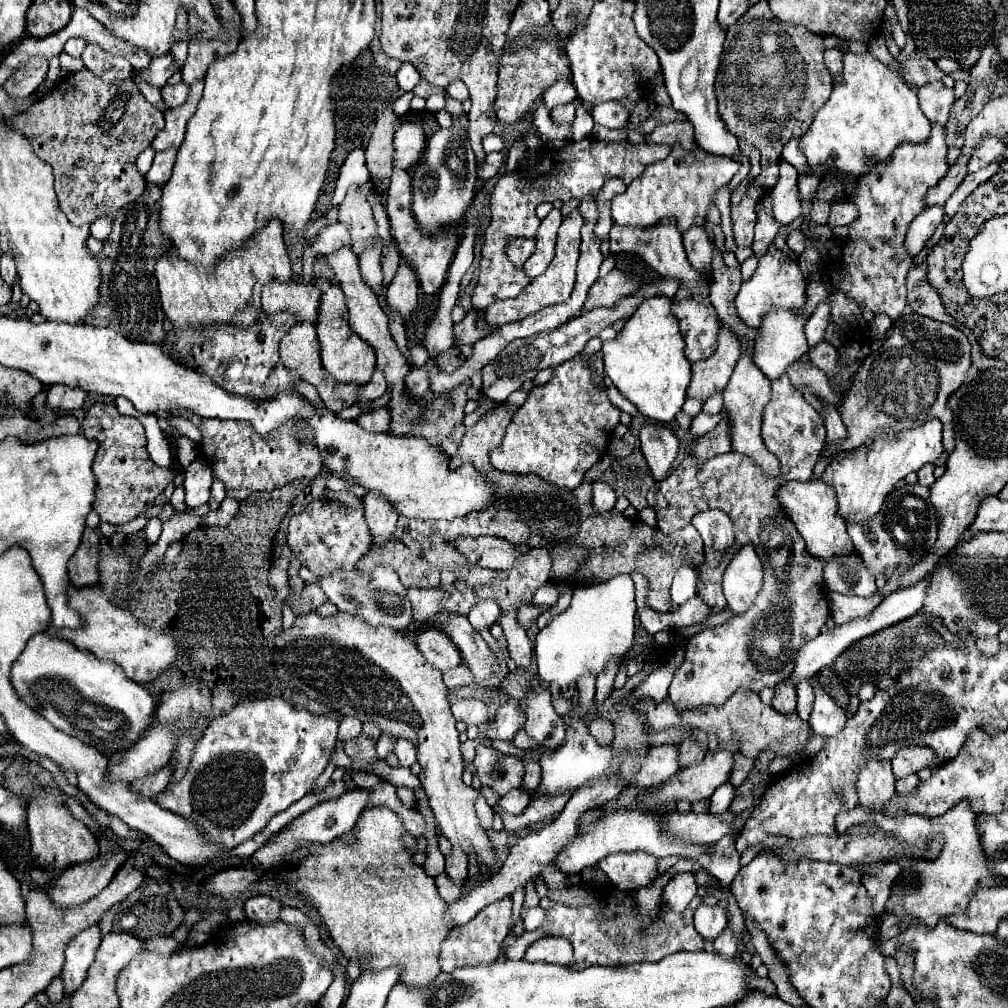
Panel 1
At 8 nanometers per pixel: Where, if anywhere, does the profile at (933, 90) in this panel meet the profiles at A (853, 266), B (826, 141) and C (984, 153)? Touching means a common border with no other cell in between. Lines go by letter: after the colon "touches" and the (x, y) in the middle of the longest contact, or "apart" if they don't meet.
A: touches (939, 123)
B: touches (920, 107)
C: apart

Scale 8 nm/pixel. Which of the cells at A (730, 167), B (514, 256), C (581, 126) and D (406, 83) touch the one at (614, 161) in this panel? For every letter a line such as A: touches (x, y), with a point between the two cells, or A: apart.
A: touches (650, 163)
B: touches (506, 253)
C: touches (582, 139)
D: apart

